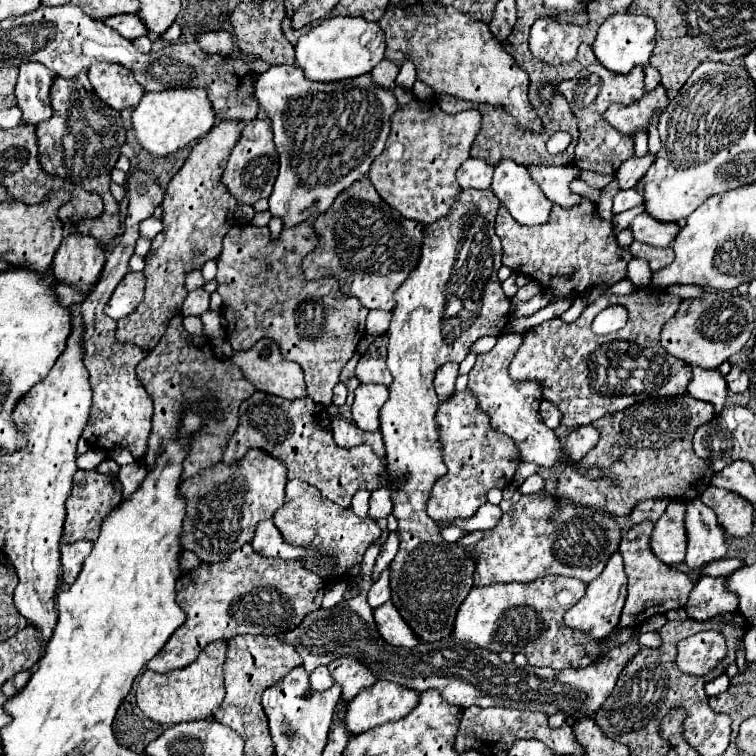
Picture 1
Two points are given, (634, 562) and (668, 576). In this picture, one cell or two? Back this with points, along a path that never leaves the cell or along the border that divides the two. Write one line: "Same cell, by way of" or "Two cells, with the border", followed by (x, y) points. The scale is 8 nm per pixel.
Same cell, by way of (651, 571)

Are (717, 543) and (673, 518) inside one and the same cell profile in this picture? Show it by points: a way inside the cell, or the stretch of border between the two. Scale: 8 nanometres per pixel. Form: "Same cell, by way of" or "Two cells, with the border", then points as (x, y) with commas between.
Two cells, with the border (683, 565), (687, 547), (687, 535), (684, 523), (686, 514), (685, 502)

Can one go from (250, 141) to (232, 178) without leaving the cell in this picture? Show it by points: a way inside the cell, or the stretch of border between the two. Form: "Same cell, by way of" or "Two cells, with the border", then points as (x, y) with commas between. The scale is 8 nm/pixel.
Same cell, by way of (231, 177)

